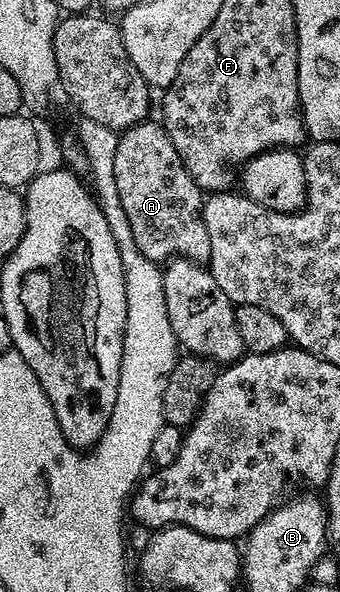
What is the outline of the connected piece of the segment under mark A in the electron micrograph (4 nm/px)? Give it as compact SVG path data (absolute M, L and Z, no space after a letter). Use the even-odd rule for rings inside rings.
M144 120L119 134L117 157L113 163L113 176L117 176L117 196L121 196L121 208L129 216L129 228L133 228L133 240L145 257L163 264L172 258L187 258L190 262L209 263L209 232L205 232L203 219L204 191L189 176L173 140L158 121Z

